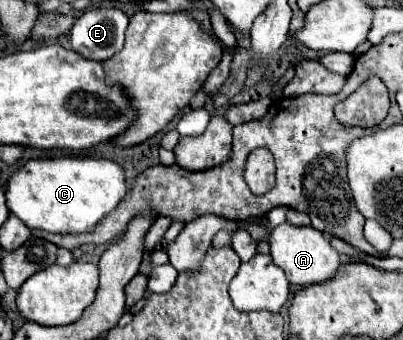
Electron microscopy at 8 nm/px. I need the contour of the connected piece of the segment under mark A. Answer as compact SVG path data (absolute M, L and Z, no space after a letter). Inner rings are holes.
M281 224L269 232L267 242L271 246L273 262L279 268L283 268L283 272L287 274L287 280L295 286L309 286L309 284L327 282L343 266L339 252L331 246L329 238L323 232L313 230L311 226L299 228L299 226L291 226L291 224Z

